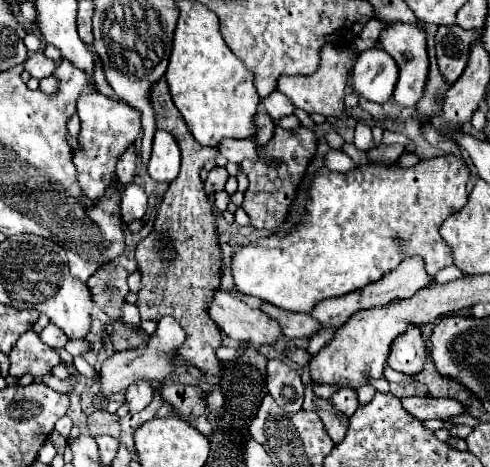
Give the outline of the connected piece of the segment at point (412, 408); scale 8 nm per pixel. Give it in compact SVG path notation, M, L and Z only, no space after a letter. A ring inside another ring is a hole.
M416 395L416 397L400 397L402 407L416 419L442 419L446 421L448 417L464 413L462 403L456 399L436 399L428 395Z

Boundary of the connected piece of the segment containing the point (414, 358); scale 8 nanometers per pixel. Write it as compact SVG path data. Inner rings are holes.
M408 325L408 329L392 343L388 365L394 371L416 375L424 369L424 363L426 363L426 343L422 339L420 327Z

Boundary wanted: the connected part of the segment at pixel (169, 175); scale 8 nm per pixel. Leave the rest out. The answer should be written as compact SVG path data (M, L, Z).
M156 131L148 173L154 181L172 183L180 173L180 149L168 131Z

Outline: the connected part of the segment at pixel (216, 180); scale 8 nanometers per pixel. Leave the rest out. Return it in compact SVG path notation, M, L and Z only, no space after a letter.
M224 167L212 169L212 171L208 173L208 179L204 181L206 193L208 193L208 195L214 195L214 193L218 193L218 191L224 191L224 185L226 185L228 177L230 177L230 175L228 175L228 171L226 171Z

